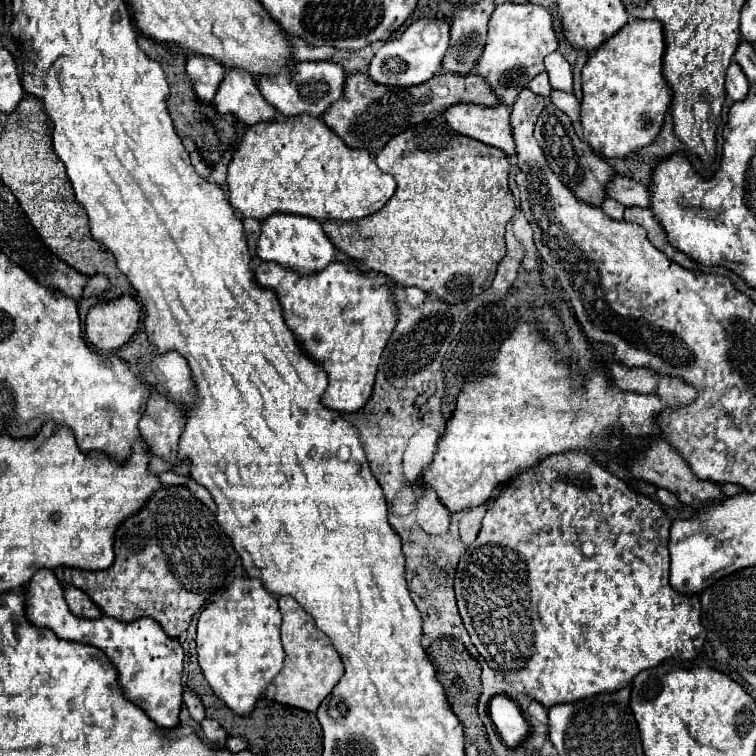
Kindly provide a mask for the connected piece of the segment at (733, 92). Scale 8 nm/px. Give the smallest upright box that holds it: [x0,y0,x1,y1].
[726,61,750,101]

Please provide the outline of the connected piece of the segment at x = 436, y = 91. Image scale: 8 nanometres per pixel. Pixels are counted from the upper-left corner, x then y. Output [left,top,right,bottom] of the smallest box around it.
[322,73,500,155]

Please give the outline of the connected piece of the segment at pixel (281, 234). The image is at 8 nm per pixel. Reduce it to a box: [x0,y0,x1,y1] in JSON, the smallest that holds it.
[256,213,334,275]

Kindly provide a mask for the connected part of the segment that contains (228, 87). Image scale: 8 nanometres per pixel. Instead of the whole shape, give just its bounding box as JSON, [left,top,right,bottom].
[212,67,278,125]

